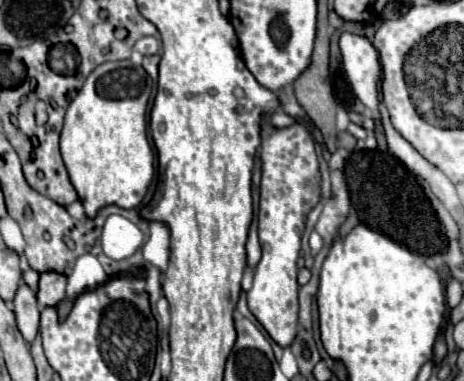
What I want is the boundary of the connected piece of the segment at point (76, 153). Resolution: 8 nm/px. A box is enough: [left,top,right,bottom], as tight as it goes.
[61,60,155,218]

